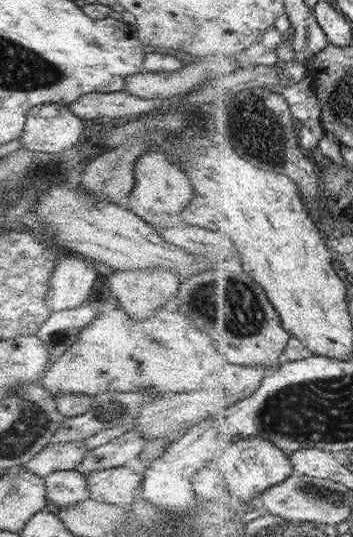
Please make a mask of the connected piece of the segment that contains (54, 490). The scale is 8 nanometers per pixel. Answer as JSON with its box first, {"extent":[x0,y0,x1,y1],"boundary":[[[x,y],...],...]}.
{"extent":[45,470,90,509],"boundary":[[[56,470],[45,477],[47,499],[59,509],[66,509],[90,498],[87,477],[78,470]]]}

